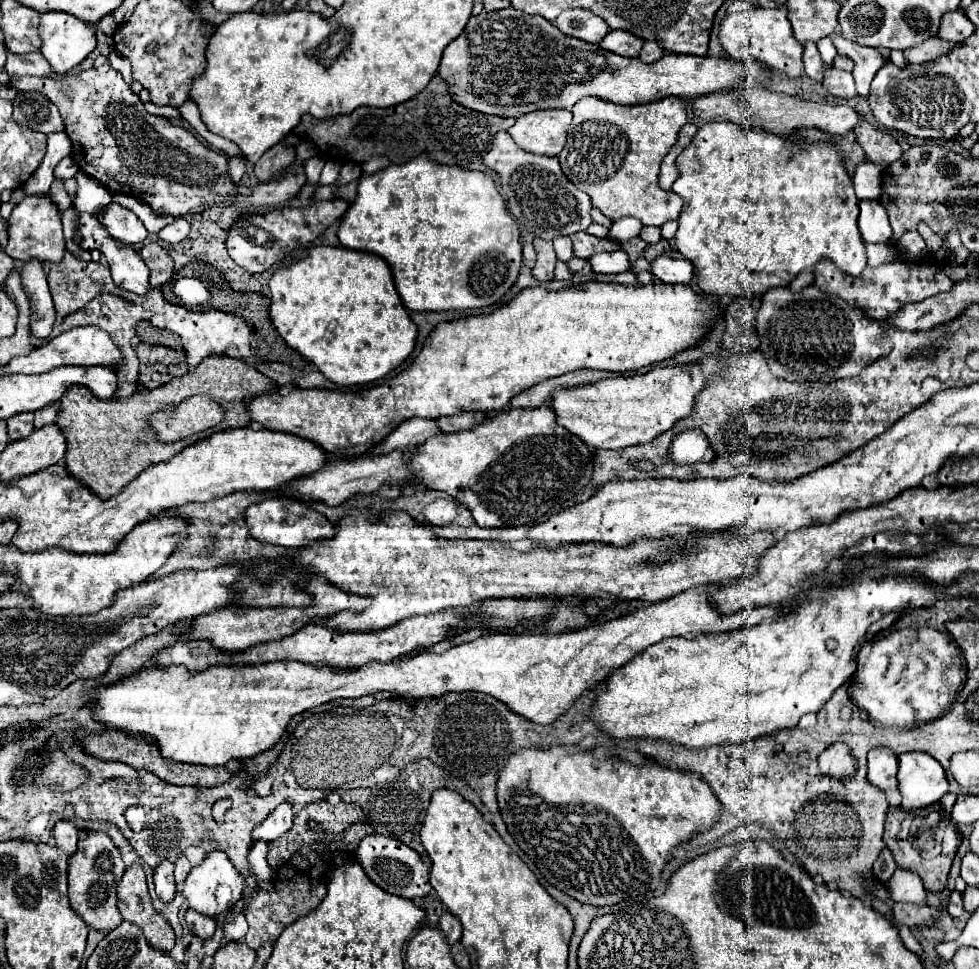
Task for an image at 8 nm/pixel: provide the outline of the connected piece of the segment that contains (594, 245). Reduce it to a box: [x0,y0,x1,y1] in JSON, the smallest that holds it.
[571,231,619,257]

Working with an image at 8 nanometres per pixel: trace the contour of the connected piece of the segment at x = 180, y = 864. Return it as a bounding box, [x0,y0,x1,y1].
[175,855,191,885]

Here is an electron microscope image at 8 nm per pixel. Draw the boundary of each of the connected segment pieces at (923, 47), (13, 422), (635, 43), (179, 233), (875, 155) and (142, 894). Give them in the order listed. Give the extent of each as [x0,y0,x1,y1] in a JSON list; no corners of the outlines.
[[905,37,961,63],[7,413,33,439],[599,31,643,57],[159,217,191,243],[855,119,903,167],[117,865,175,953]]

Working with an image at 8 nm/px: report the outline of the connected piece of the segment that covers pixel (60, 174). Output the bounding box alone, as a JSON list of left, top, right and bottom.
[55,157,79,179]

